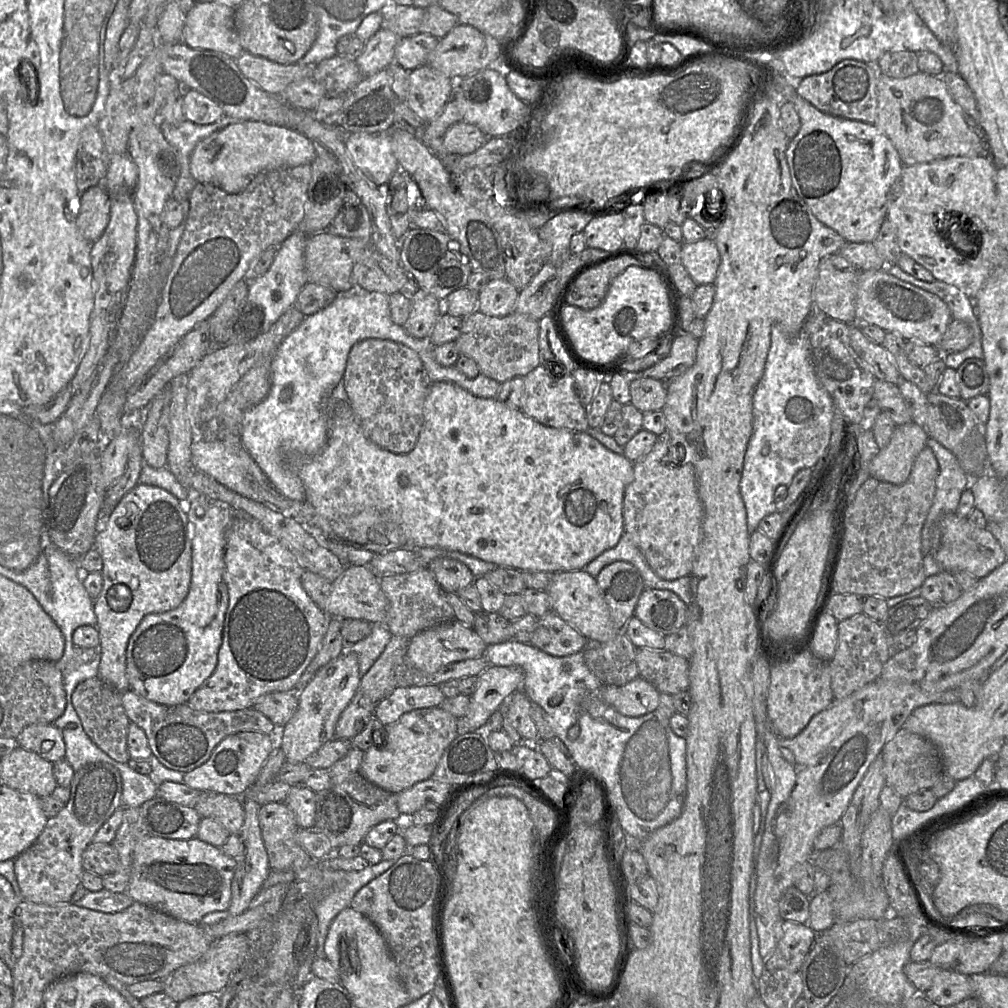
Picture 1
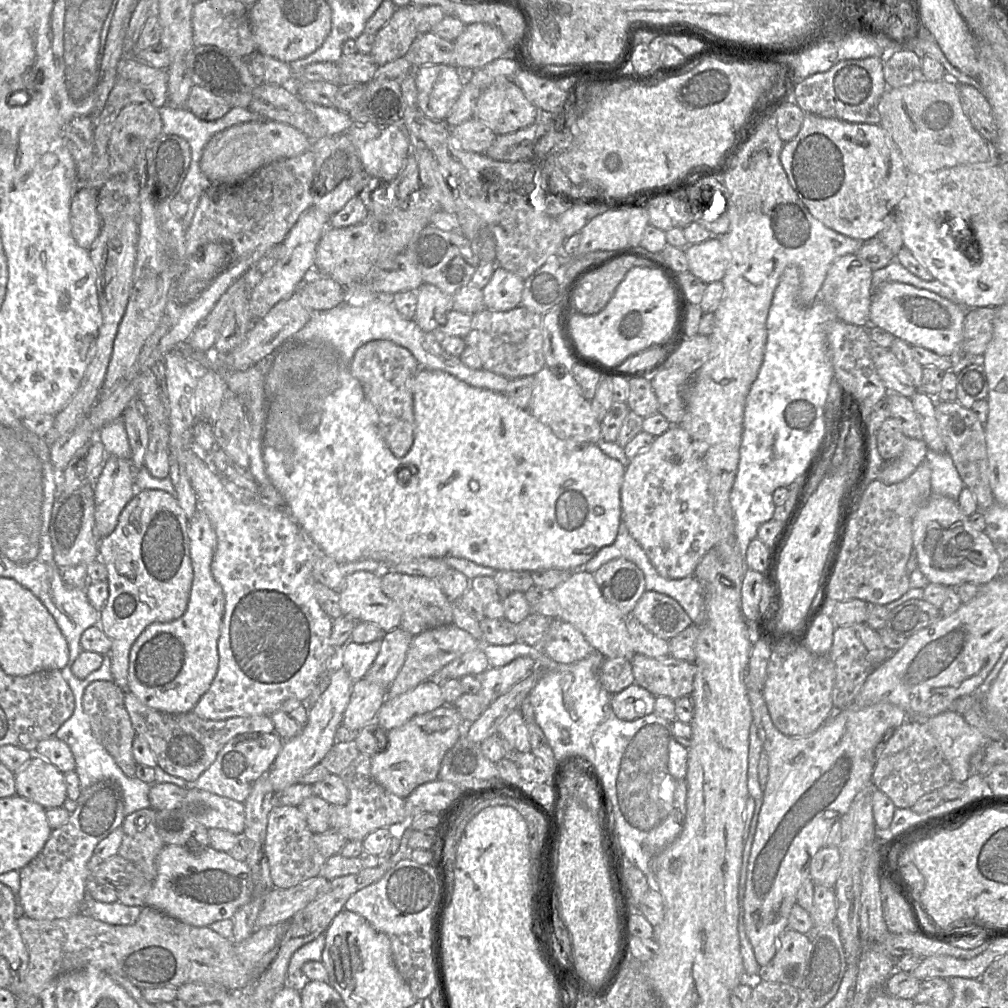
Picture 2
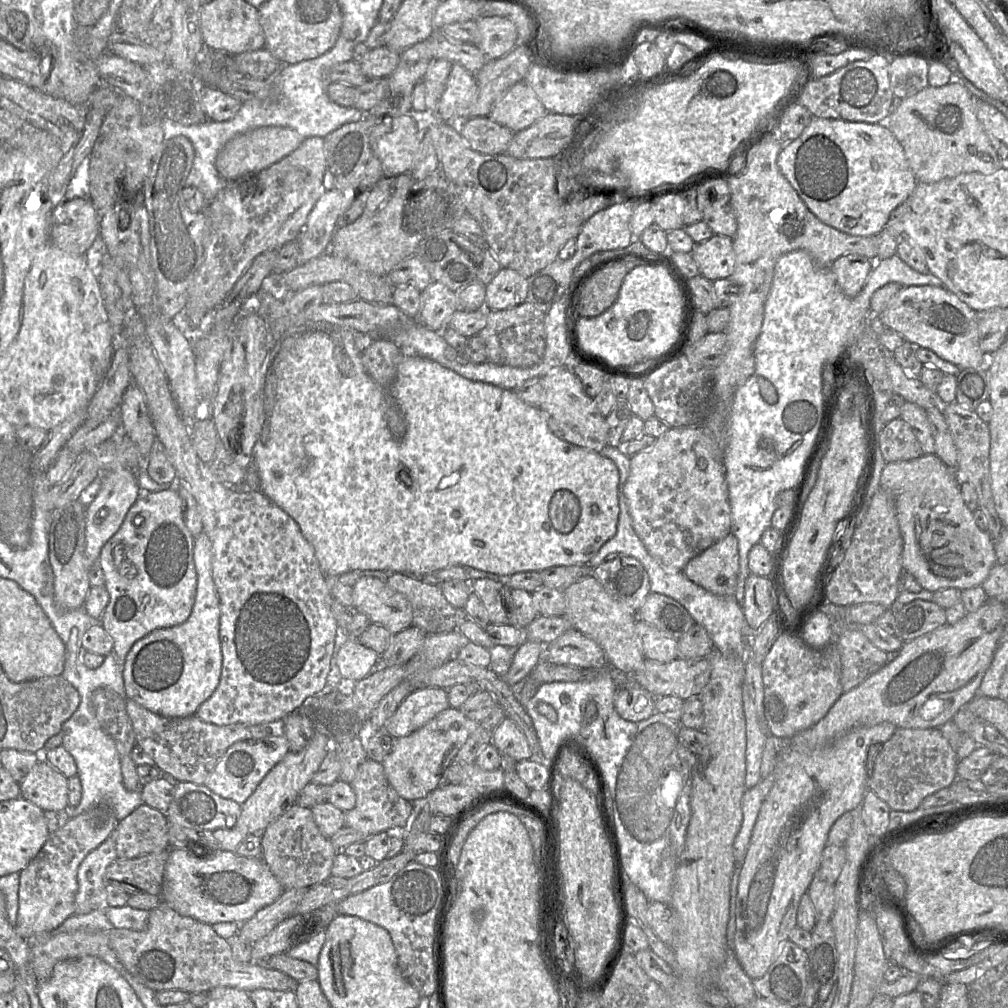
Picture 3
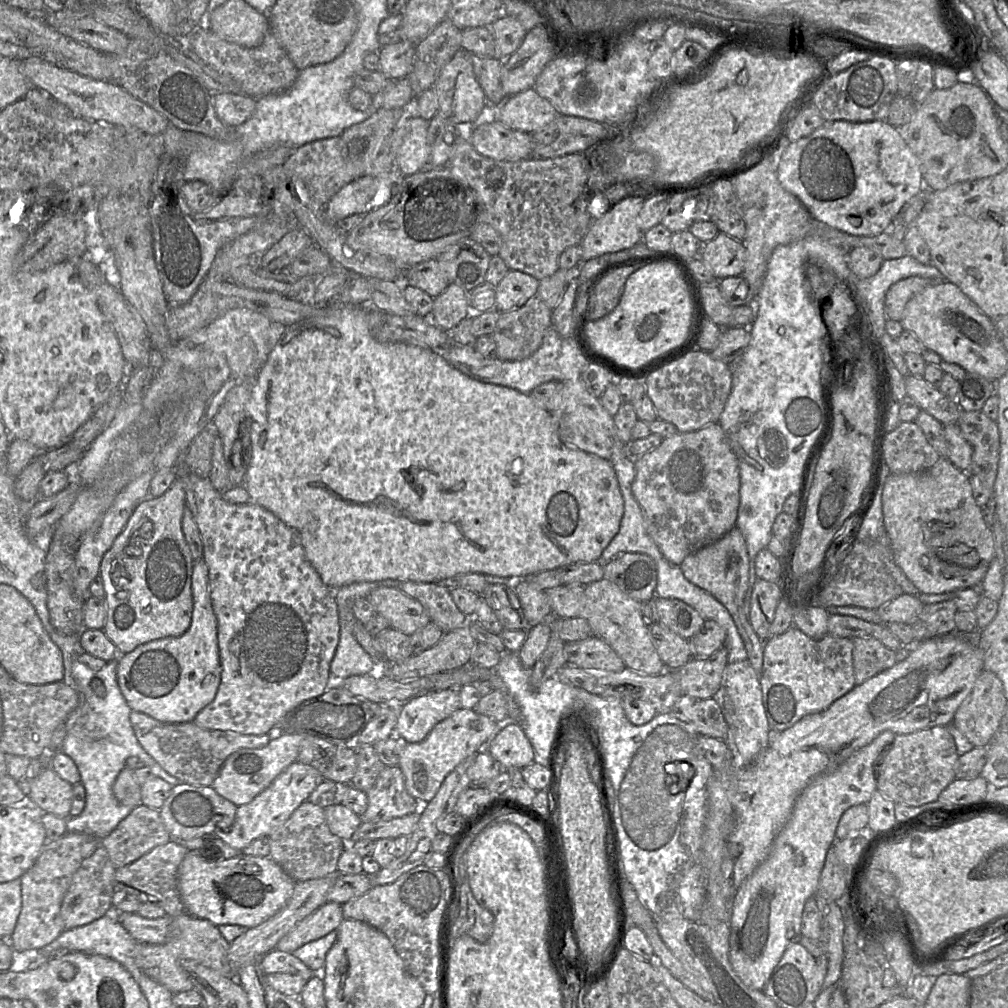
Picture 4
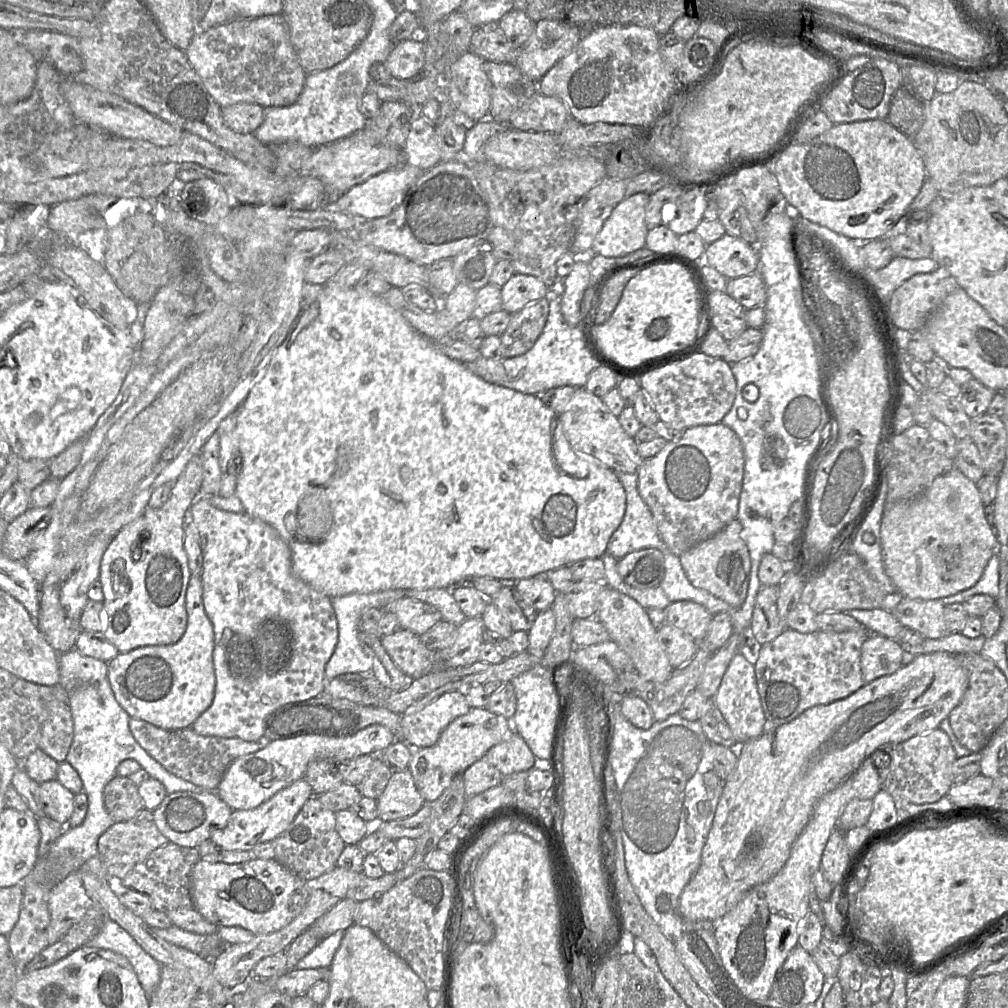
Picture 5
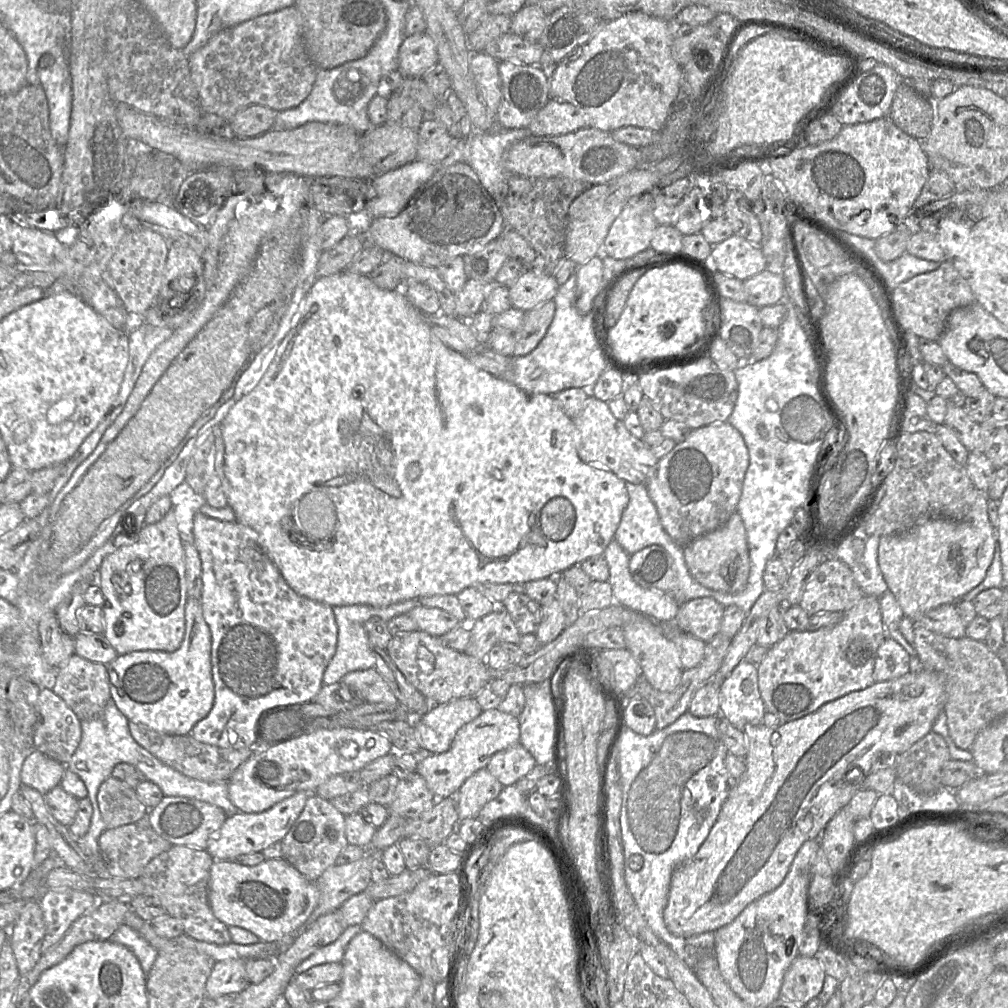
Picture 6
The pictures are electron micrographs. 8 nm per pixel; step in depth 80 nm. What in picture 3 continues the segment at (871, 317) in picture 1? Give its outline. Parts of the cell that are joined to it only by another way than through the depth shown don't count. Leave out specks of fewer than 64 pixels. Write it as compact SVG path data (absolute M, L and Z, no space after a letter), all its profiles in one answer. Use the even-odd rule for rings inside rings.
M921 285L902 287L878 317L886 328L896 331L906 342L930 349L940 358L957 365L962 370L973 368L988 371L992 354L985 354L980 349L976 313L977 311L971 309L945 287Z

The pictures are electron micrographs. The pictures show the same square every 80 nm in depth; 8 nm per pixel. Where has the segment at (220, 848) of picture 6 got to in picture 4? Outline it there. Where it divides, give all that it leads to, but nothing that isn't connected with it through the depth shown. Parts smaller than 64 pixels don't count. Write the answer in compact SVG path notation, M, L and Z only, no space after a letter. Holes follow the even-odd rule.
M295 761L251 802L237 808L235 820L229 830L218 830L214 834L228 846L242 851L252 841L268 837L282 826L292 813L305 801L323 781L321 773L310 765Z

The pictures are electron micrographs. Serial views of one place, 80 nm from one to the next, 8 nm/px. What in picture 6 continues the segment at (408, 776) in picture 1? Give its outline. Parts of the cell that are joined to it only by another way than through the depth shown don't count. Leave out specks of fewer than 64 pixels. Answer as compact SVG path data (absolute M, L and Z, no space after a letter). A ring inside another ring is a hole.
M498 709L483 710L481 714L471 722L463 725L455 734L450 748L443 753L420 753L417 764L417 773L421 775L428 789L436 798L448 797L456 794L464 781L476 771L486 768L490 758L498 751L507 749L520 743L520 724L517 716L502 712Z

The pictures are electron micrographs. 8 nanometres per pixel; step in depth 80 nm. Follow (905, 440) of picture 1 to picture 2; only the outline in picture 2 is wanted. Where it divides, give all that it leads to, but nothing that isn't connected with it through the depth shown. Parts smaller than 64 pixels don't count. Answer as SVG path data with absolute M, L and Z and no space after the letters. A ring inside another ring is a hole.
M908 438L903 452L897 458L884 461L878 479L887 485L907 479L926 460L927 450L924 440Z

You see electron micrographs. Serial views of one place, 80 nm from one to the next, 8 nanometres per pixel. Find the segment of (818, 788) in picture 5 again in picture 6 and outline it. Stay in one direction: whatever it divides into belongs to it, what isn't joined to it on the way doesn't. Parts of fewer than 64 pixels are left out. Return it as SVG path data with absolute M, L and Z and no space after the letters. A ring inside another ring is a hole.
M923 669L920 672L909 672L896 679L875 682L864 690L853 691L824 704L813 713L800 719L783 723L777 728L770 728L764 724L746 724L743 728L748 750L744 758L746 770L739 783L729 789L728 796L722 805L717 820L697 853L673 870L668 900L663 911L663 919L669 932L681 937L715 932L717 929L731 923L750 903L776 889L786 877L794 857L802 844L807 840L820 837L829 821L863 788L864 778L870 773L879 757L881 755L900 755L930 733L933 723L944 709L945 702L946 693L943 678L937 672Z

